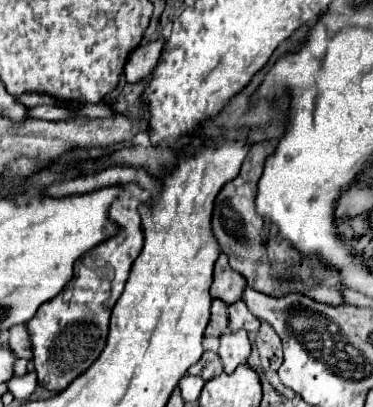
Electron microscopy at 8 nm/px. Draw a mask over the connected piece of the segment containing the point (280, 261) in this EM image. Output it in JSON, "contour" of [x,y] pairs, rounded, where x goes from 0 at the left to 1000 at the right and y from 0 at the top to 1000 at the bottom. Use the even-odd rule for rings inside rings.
{"contour":[[[702,346],[665,356],[665,381],[649,400],[649,415],[633,440],[611,445],[574,499],[574,528],[568,528],[568,572],[584,592],[590,617],[601,617],[617,636],[617,656],[660,681],[665,705],[756,730],[767,720],[815,720],[847,740],[879,744],[879,749],[912,749],[912,681],[895,671],[895,661],[874,661],[863,651],[831,651],[831,641],[810,641],[804,622],[772,597],[745,587],[745,622],[718,617],[718,587],[702,587],[702,533],[681,523],[681,464],[692,450],[692,435],[702,430],[702,405],[713,386],[735,371],[735,346]],[[617,543],[617,563],[584,563],[590,553],[606,553]]]}

